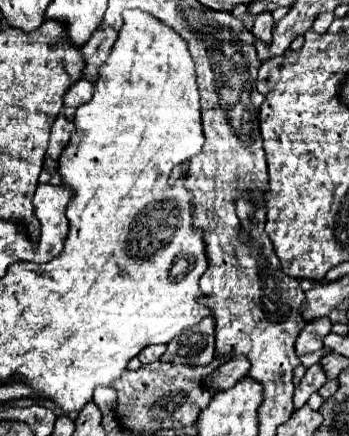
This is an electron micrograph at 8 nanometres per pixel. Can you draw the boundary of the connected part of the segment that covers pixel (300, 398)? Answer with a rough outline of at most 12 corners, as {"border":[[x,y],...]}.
{"border":[[320,364],[308,368],[294,390],[294,410],[308,402],[324,382]]}

